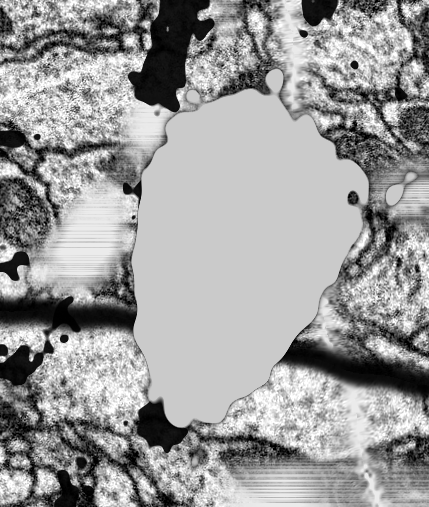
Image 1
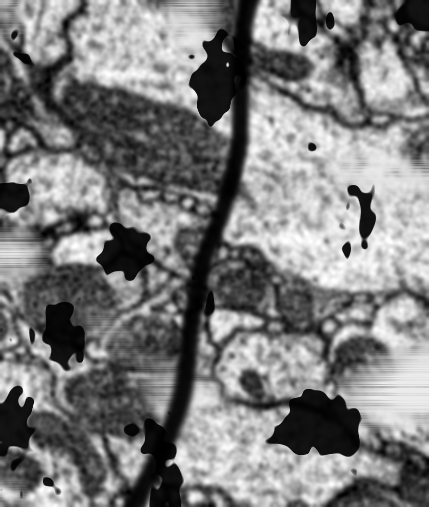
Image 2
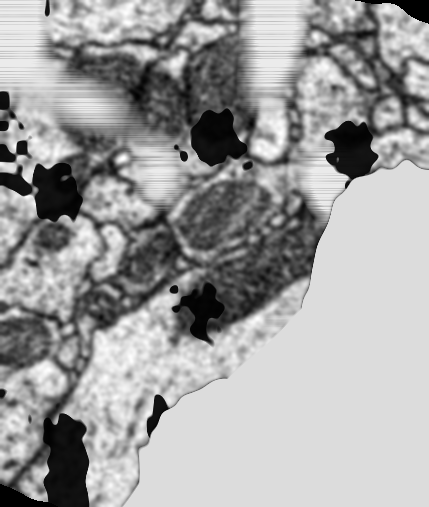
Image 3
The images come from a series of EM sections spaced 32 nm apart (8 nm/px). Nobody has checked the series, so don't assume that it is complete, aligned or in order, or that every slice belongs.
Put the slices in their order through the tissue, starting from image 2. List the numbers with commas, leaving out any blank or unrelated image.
2, 1, 3

